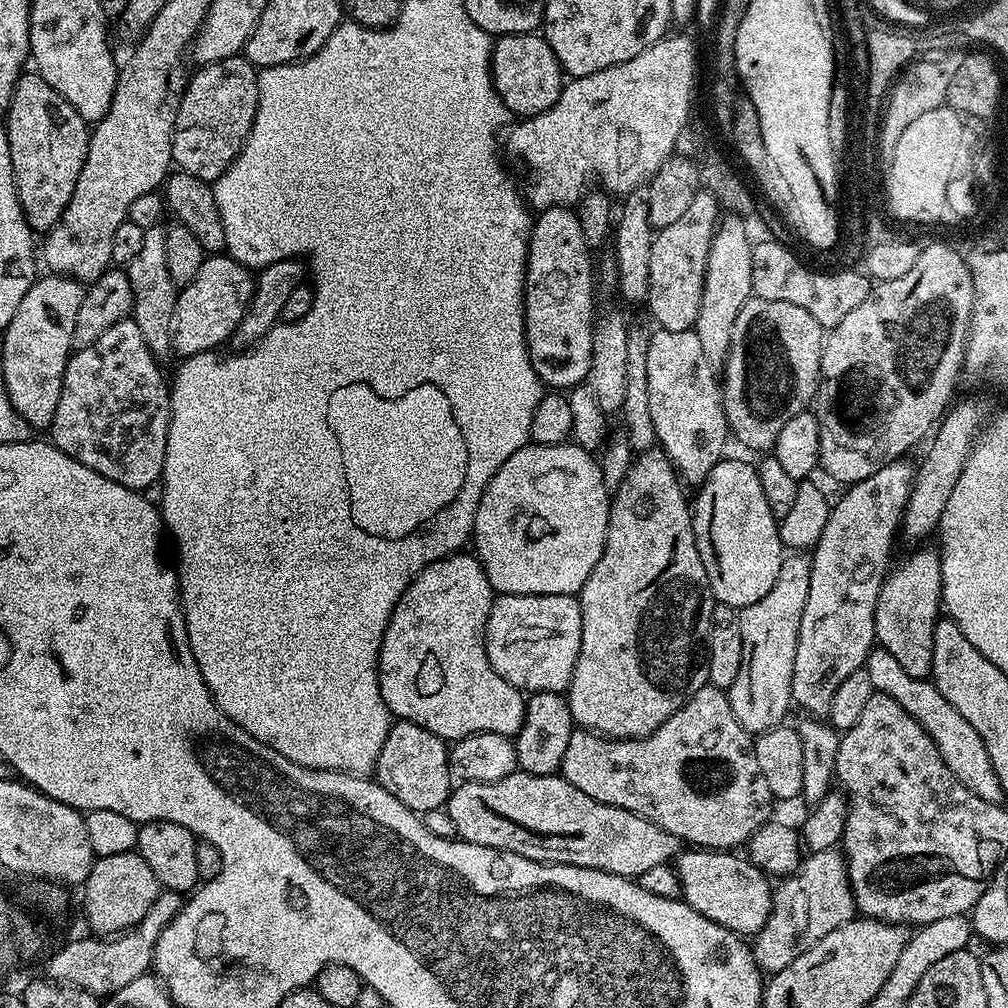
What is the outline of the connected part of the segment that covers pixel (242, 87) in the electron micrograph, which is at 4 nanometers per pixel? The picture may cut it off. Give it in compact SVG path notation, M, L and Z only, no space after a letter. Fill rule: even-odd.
M241 54L225 56L223 60L195 70L197 72L193 76L191 73L190 79L183 85L180 103L176 105L176 124L172 127L172 163L179 171L194 174L194 178L215 182L234 162L252 129L254 114L258 110L258 69Z

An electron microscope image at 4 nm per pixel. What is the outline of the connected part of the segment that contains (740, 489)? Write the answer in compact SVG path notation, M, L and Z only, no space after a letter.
M722 458L715 464L699 485L696 500L694 496L692 525L715 603L739 610L770 594L786 549L780 541L780 525L770 514L766 494L762 494L757 465L728 459Z

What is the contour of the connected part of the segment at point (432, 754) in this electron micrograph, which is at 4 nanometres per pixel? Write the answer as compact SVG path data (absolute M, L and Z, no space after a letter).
M396 720L386 734L386 742L382 742L374 779L411 812L423 814L443 808L454 787L454 777L448 769L448 750L449 745L438 734L430 734L430 730L409 720Z

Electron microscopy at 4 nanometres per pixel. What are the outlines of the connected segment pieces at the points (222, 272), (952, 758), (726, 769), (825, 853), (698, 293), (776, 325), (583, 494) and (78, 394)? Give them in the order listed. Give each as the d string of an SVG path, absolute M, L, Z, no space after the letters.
M227 254L209 255L189 284L176 294L174 348L181 357L211 352L218 344L231 341L242 322L244 309L252 301L254 276L249 269Z
M873 647L872 653L868 655L868 661L864 664L864 669L870 674L870 682L873 689L887 696L894 696L899 699L900 705L905 708L915 720L924 727L926 732L932 736L932 741L938 746L946 766L978 798L986 798L986 802L999 804L1005 799L1006 793L1002 790L1002 782L998 780L998 774L994 772L994 765L990 762L990 754L986 752L986 745L982 742L978 730L942 698L942 694L937 690L935 684L928 678L914 678L898 666L894 658L885 648Z
M699 688L658 730L641 740L617 740L598 732L573 730L570 746L560 763L559 775L570 786L578 786L582 794L590 794L606 806L630 810L674 834L685 845L700 850L736 850L747 845L749 838L764 824L769 823L774 805L770 786L758 770L758 758L752 749L750 733L734 718L734 710L723 688Z
M839 847L818 850L807 855L791 876L785 876L775 885L772 909L766 926L754 938L752 954L761 973L780 972L798 954L810 950L814 942L826 938L830 930L838 930L857 915L856 899L848 882L848 862Z
M700 190L682 218L653 235L650 246L650 290L646 308L652 311L659 327L687 332L695 325L702 302L706 262L710 258L710 246L721 219L722 207L719 201L711 193Z
M756 297L744 303L734 322L730 354L722 369L721 383L724 413L729 431L735 439L737 437L748 448L767 451L775 445L786 422L809 407L819 388L821 350L824 348L825 335L821 324L802 306Z
M575 442L566 444L555 444L546 446L545 444L529 443L522 450L510 454L506 462L490 478L482 498L478 502L478 510L474 514L474 526L472 527L471 543L476 543L474 555L480 561L482 570L486 570L486 578L490 582L493 593L505 596L545 596L546 594L562 594L563 596L576 596L580 587L590 578L590 570L598 566L598 558L602 558L602 550L606 542L606 530L608 529L608 506L610 503L610 493L606 490L604 481L604 470L599 459L596 460L591 451L580 448Z
M129 318L110 326L98 342L78 348L68 358L64 371L62 394L58 398L58 410L50 425L51 443L70 458L90 466L98 474L133 490L148 490L152 483L164 474L168 423L172 417L172 394L169 381L164 381L161 361L152 355L142 330Z

